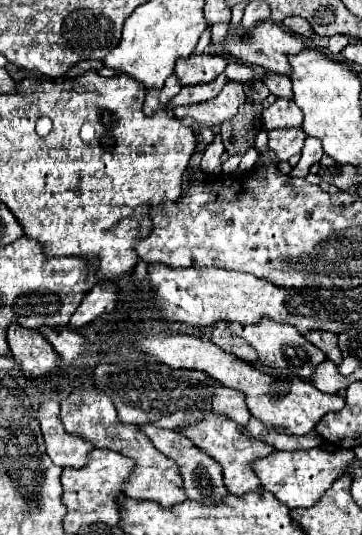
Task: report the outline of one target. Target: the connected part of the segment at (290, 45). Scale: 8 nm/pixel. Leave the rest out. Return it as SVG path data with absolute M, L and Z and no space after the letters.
M263 21L255 29L251 29L251 43L237 41L227 45L209 45L209 53L233 55L249 65L259 65L265 71L273 71L279 75L289 75L291 65L287 57L303 49L305 41L297 35L287 33L281 25Z

